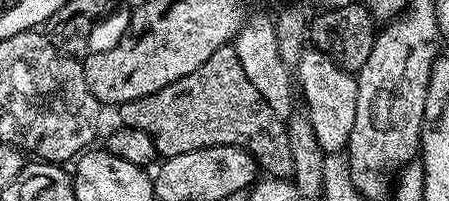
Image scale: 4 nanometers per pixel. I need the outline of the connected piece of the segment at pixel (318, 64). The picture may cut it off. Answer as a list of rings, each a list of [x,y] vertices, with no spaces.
[[[307,48],[296,67],[296,86],[300,98],[306,101],[304,113],[316,132],[323,155],[338,156],[345,151],[352,136],[352,124],[356,121],[356,92],[358,79],[351,71],[341,70],[323,50]]]

